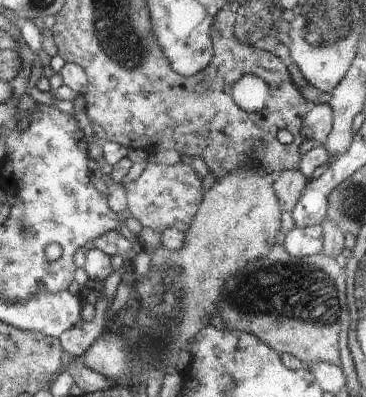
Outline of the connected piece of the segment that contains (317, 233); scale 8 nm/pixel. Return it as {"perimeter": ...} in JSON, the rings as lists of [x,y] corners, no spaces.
{"perimeter":[[[321,224],[307,227],[295,226],[285,236],[283,247],[293,255],[304,258],[313,254],[321,254],[323,249],[323,235]]]}

